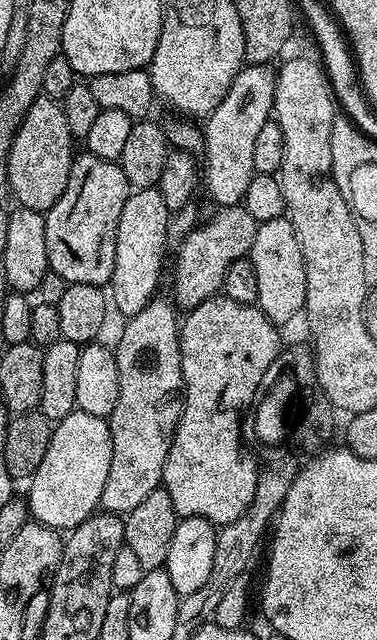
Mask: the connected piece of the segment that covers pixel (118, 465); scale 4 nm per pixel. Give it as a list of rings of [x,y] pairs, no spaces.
[[[155,297],[150,304],[146,306],[140,313],[129,316],[126,320],[126,328],[124,335],[120,339],[117,347],[113,348],[116,357],[116,369],[120,369],[120,397],[116,397],[116,409],[112,409],[110,418],[110,436],[112,437],[112,465],[108,473],[108,481],[104,481],[104,493],[100,504],[101,510],[106,513],[125,513],[136,509],[136,505],[140,505],[140,501],[144,501],[144,497],[148,497],[148,493],[152,493],[160,486],[162,482],[162,470],[166,464],[168,457],[168,449],[170,441],[174,438],[174,430],[178,427],[178,418],[182,416],[182,401],[184,398],[184,388],[182,386],[182,358],[180,357],[180,315],[176,310],[173,302],[169,298]]]

